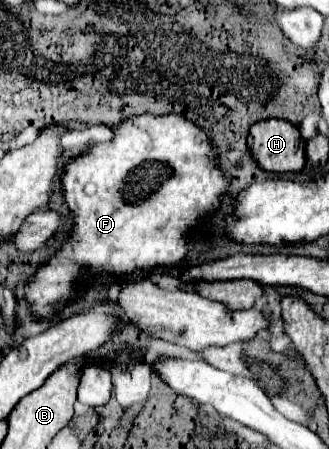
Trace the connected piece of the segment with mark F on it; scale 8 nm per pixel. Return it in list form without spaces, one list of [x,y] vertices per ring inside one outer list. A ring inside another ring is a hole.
[[[139,115],[139,117],[133,117],[131,121],[125,121],[125,123],[119,123],[117,127],[113,127],[115,131],[115,139],[111,143],[97,143],[89,149],[87,155],[83,157],[77,157],[73,161],[69,161],[69,165],[65,167],[65,175],[63,175],[63,193],[65,193],[65,203],[69,205],[69,209],[75,213],[75,229],[73,229],[73,235],[71,235],[71,241],[55,255],[51,257],[51,261],[47,261],[45,267],[41,267],[35,275],[35,279],[31,283],[27,283],[27,289],[25,289],[25,297],[27,301],[31,303],[31,311],[35,311],[39,317],[43,319],[51,319],[55,315],[55,309],[61,307],[73,293],[73,281],[85,273],[85,271],[93,271],[93,273],[99,273],[99,271],[105,271],[105,273],[115,273],[115,275],[125,275],[125,273],[131,273],[135,269],[149,269],[149,267],[157,267],[157,265],[175,265],[177,261],[181,261],[185,255],[187,255],[187,247],[189,247],[189,241],[185,239],[185,231],[193,229],[198,218],[213,209],[217,209],[219,205],[219,197],[221,193],[225,191],[227,187],[227,179],[221,175],[221,171],[215,167],[215,161],[213,161],[213,147],[207,139],[207,135],[195,127],[191,121],[187,121],[185,117],[179,117],[179,115],[165,115],[165,117],[157,117],[157,115]]]

